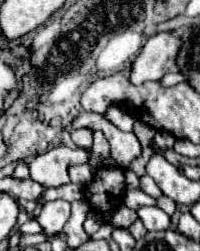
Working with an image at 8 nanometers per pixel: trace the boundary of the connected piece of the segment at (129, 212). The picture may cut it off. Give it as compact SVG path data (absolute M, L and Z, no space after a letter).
M121 205L121 207L115 211L115 215L111 217L111 223L113 223L115 227L131 227L135 219L137 219L137 213L135 213L133 209Z

